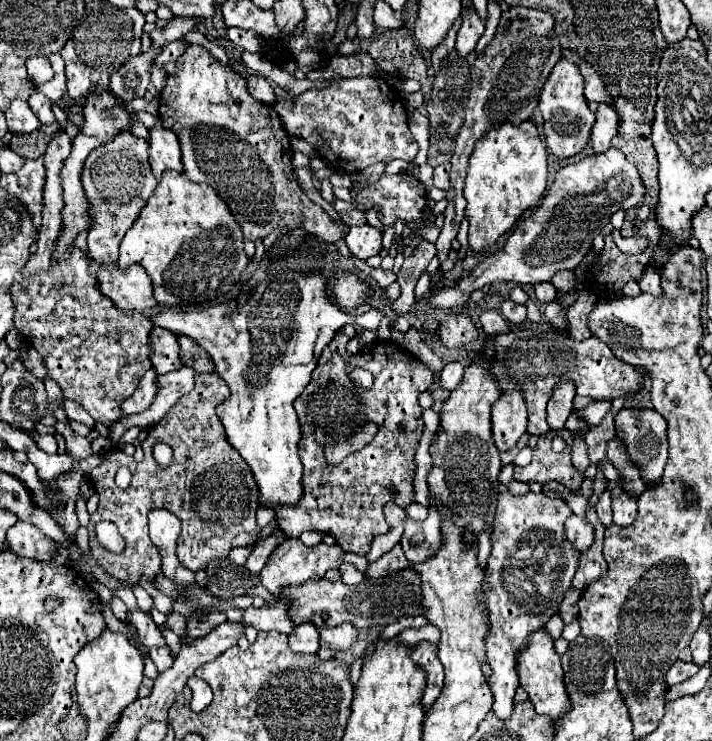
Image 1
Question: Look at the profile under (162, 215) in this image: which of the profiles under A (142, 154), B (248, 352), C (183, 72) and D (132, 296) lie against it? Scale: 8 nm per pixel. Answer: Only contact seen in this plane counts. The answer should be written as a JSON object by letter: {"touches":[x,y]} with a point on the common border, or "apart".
{"A":{"touches":[133,223]},"B":{"touches":[197,309]},"C":{"touches":[221,198]},"D":{"touches":[148,277]}}

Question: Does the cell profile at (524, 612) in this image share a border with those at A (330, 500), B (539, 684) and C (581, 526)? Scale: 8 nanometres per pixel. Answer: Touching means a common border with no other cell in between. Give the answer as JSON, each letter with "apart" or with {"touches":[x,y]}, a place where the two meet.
{"A":"apart","B":{"touches":[522,648]},"C":{"touches":[566,540]}}

